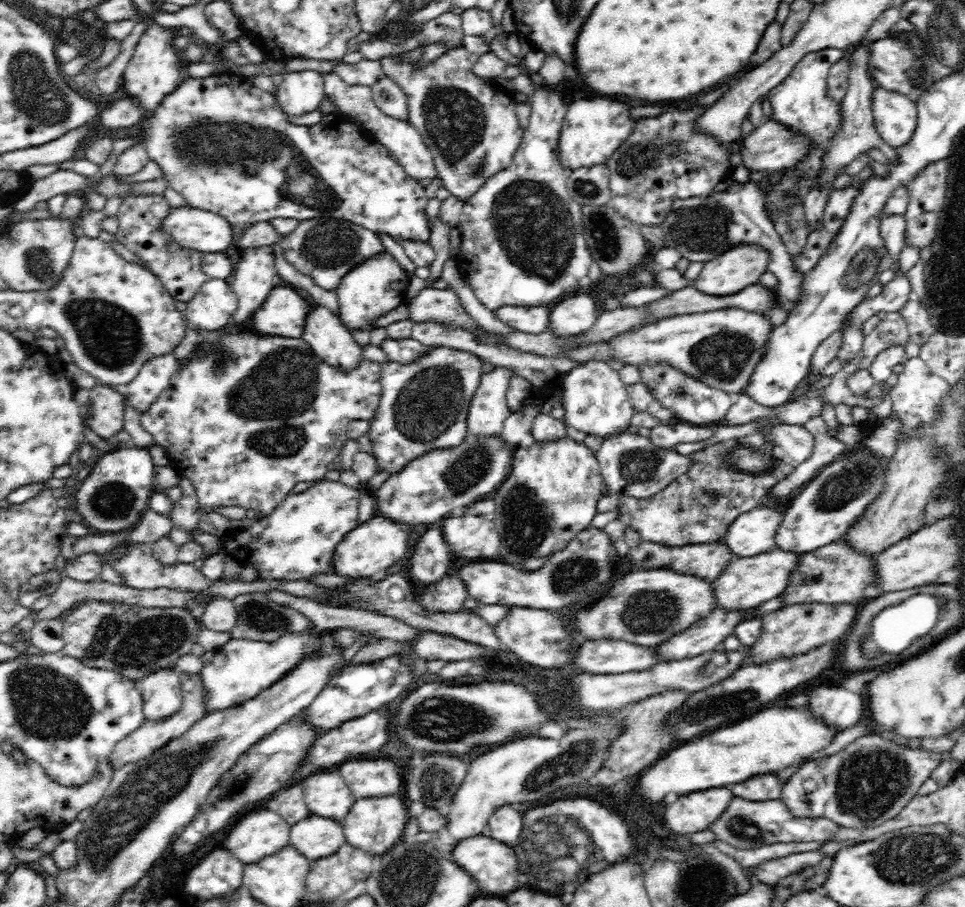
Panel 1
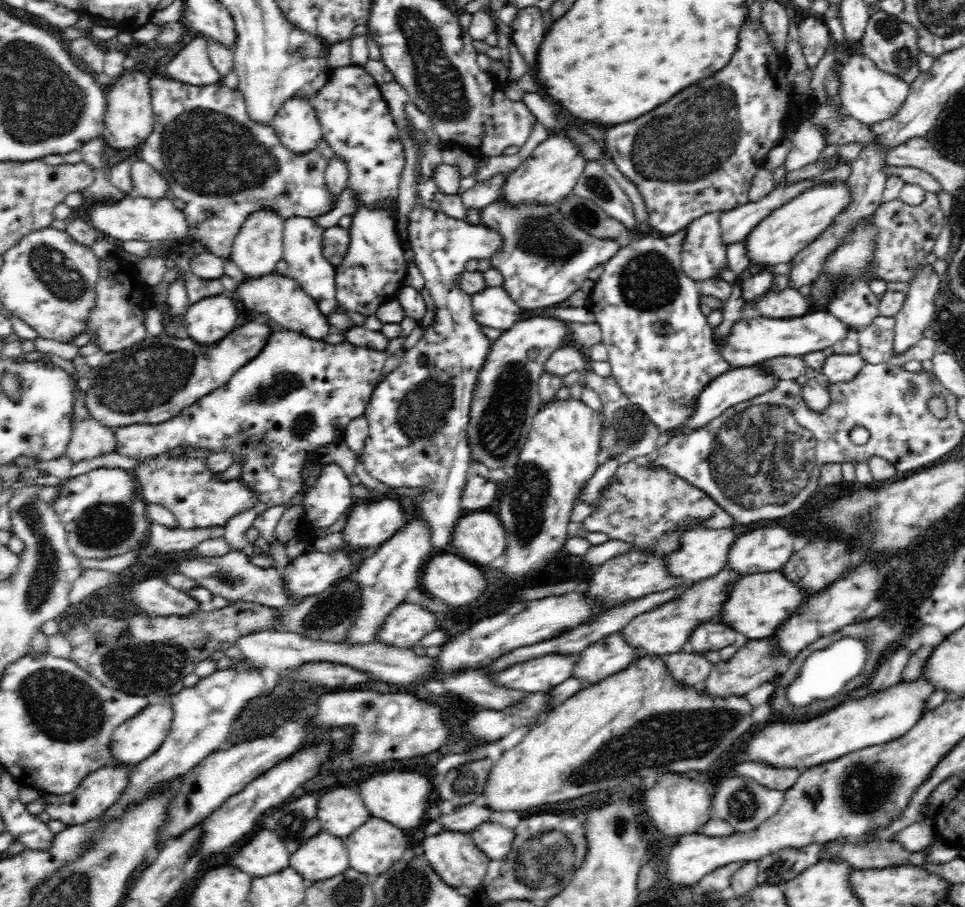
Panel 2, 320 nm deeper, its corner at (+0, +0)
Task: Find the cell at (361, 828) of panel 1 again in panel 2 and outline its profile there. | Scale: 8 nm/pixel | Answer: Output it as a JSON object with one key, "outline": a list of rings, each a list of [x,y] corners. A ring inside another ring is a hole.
{"outline":[[[370,817],[362,826],[359,826],[350,836],[343,839],[345,842],[350,868],[366,874],[375,879],[379,874],[385,873],[394,866],[408,848],[406,836],[400,832],[398,827],[386,822],[381,818]]]}

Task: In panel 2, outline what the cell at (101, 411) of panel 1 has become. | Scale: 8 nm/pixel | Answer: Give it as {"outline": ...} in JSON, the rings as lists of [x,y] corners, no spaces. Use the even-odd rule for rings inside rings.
{"outline":[[[83,389],[75,397],[71,419],[71,436],[64,455],[73,464],[91,461],[93,458],[115,452],[117,440],[114,430],[108,426],[102,426],[102,423],[98,423],[88,413],[84,405]]]}

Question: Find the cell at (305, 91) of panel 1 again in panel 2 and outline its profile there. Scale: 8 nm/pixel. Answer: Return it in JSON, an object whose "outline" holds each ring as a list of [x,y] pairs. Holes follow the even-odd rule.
{"outline":[[[290,98],[284,102],[272,125],[280,145],[296,155],[316,149],[322,139],[320,121],[307,98]]]}

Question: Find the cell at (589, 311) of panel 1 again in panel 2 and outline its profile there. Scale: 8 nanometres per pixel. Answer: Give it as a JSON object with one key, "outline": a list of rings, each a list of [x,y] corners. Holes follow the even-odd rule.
{"outline":[[[539,315],[512,324],[497,339],[491,342],[488,356],[482,364],[478,380],[472,390],[470,402],[470,420],[466,426],[471,461],[484,464],[490,471],[514,467],[520,460],[520,452],[530,433],[533,416],[544,404],[539,393],[539,378],[545,371],[545,362],[550,355],[562,346],[566,338],[564,321]]]}

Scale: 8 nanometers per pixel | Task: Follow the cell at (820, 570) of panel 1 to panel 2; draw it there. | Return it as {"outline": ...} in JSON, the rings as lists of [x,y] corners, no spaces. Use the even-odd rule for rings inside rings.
{"outline":[[[779,570],[742,576],[741,580],[729,589],[726,600],[722,602],[720,618],[717,620],[740,634],[741,641],[763,639],[774,634],[780,622],[784,622],[790,614],[794,614],[794,610],[802,602],[806,602],[807,597],[802,595]]]}

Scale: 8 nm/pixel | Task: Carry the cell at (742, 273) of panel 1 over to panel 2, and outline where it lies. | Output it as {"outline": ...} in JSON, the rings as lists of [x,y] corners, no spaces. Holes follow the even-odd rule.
{"outline":[[[849,176],[844,180],[818,182],[808,190],[794,196],[782,206],[773,210],[755,226],[748,235],[747,253],[753,264],[785,264],[794,258],[795,254],[809,246],[819,238],[823,230],[829,227],[834,219],[851,201],[851,186]]]}

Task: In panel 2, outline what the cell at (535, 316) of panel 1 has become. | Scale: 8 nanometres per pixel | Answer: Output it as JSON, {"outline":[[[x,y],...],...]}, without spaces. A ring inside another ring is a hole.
{"outline":[[[486,287],[482,292],[471,295],[474,318],[482,327],[508,330],[515,322],[521,321],[524,309],[518,306],[504,288]]]}

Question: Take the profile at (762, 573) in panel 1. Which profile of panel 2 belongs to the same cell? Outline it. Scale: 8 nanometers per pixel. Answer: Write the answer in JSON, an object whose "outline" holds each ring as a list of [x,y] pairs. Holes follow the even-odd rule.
{"outline":[[[725,566],[712,578],[691,582],[694,584],[692,590],[682,593],[677,599],[665,602],[650,612],[635,616],[618,633],[630,647],[636,649],[636,652],[640,650],[642,654],[664,656],[685,650],[686,640],[692,628],[696,628],[702,622],[719,622],[717,619],[720,618],[722,602],[726,600],[729,589],[741,578],[740,574]]]}

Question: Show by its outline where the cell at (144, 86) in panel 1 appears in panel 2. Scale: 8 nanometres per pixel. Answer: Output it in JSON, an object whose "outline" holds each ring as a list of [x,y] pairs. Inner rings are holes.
{"outline":[[[129,71],[128,76],[122,74],[122,78],[115,79],[114,82],[106,88],[107,110],[104,115],[104,130],[102,130],[101,134],[106,148],[133,152],[152,132],[154,114],[151,106],[150,85],[148,85],[148,80],[147,74],[140,74],[140,72],[132,74],[132,71]]]}

